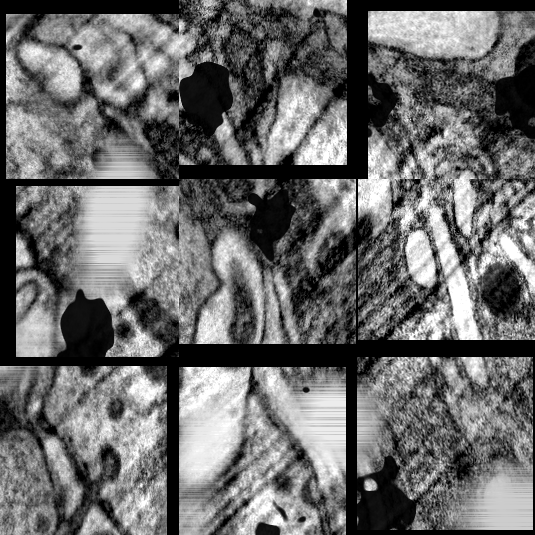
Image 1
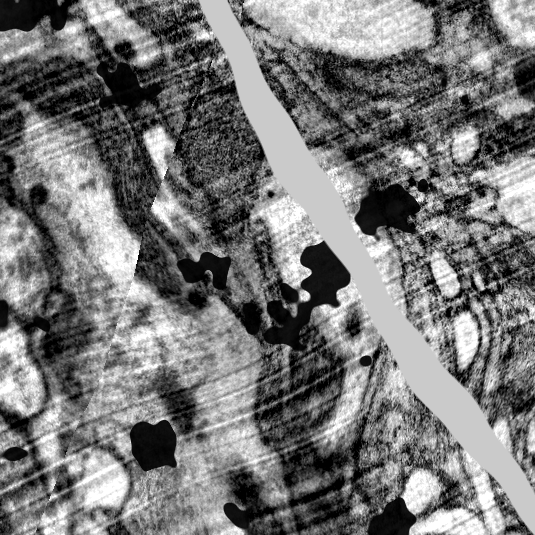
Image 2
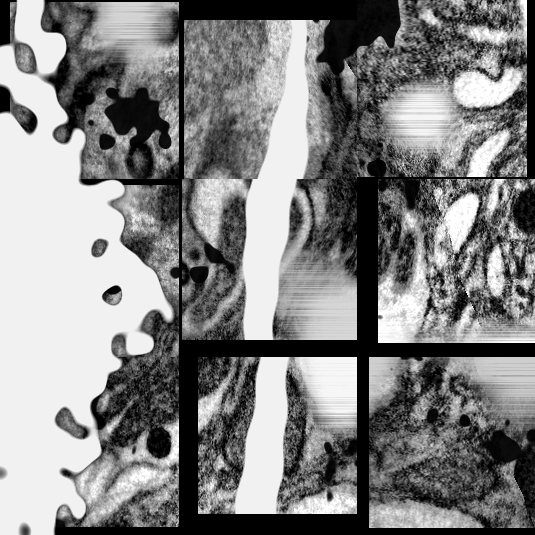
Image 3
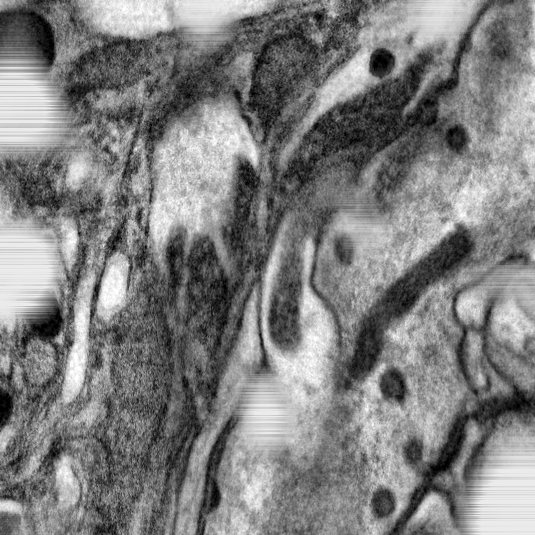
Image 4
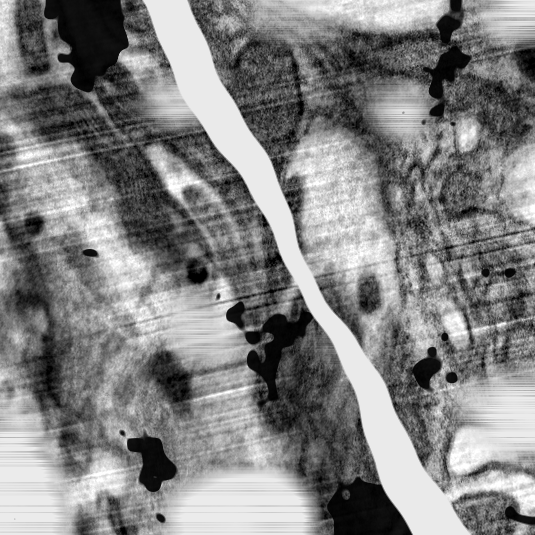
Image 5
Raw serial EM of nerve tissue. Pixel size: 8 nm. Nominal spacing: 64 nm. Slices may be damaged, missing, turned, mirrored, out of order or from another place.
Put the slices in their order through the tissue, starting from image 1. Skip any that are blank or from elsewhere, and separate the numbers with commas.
1, 4, 3, 5, 2

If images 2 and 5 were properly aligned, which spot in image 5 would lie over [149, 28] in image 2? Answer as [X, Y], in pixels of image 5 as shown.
[139, 47]

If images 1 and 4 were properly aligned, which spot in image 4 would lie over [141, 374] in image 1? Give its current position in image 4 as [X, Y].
[380, 361]

